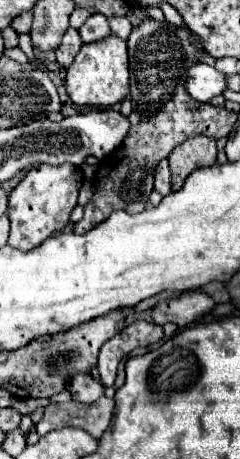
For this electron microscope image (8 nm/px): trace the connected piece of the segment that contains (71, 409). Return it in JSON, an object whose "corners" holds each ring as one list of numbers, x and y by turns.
{"corners":[[103,396,99,402,93,404,81,404,75,400,63,404,49,404,45,408,43,418,35,424,35,430,39,436,45,436,51,430,75,426,89,432,95,440,99,440,111,422,113,408,115,402,107,396]]}

